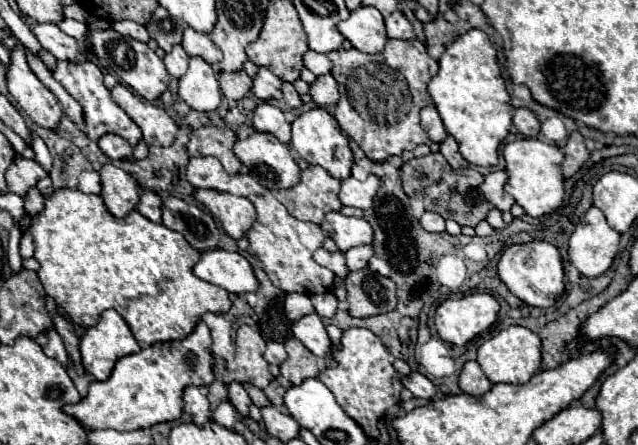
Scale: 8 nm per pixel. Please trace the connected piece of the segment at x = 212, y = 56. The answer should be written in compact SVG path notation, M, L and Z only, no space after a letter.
M186 28L184 30L182 48L186 50L188 56L200 56L208 64L216 64L216 62L222 60L222 50L212 42L212 38L208 34L196 32L192 28Z

